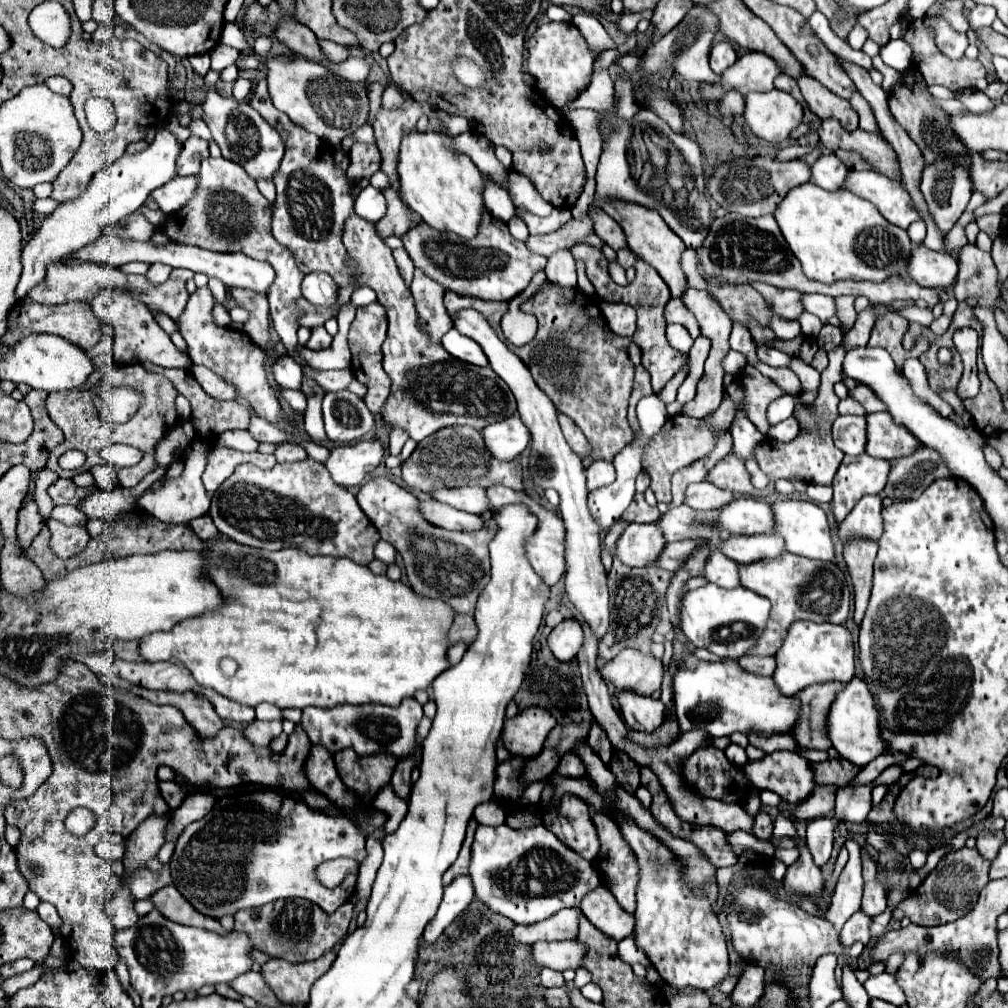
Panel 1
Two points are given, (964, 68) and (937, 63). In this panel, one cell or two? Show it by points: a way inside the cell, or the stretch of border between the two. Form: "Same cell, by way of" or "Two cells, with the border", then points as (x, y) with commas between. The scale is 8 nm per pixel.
Same cell, by way of (949, 76)

